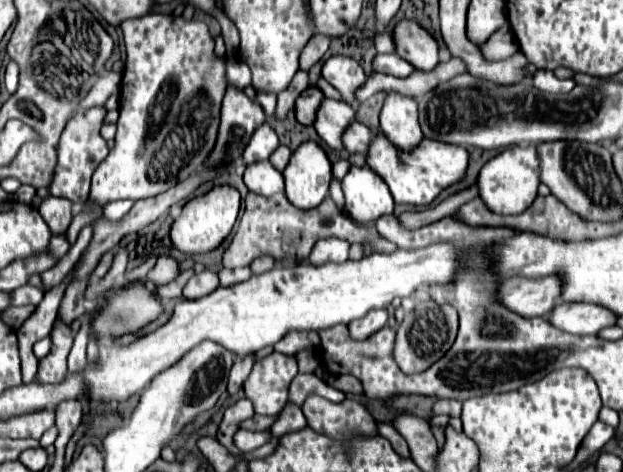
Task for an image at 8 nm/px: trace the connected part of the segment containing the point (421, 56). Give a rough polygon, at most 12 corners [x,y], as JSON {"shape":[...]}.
{"shape":[[414,21],[394,29],[396,53],[420,71],[440,63],[436,39]]}

